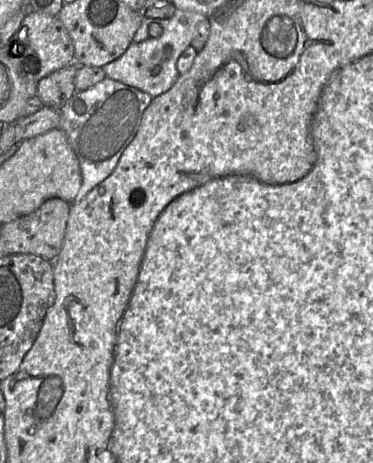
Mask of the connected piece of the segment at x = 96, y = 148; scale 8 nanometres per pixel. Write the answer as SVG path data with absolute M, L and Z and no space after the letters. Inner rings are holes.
M105 77L86 90L76 91L61 108L58 128L65 133L82 173L81 186L72 203L80 202L114 171L152 99L146 92Z

